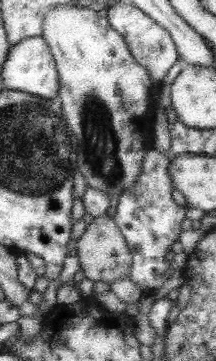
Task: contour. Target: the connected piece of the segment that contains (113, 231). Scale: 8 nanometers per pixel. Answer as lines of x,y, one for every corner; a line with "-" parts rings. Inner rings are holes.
98,217
87,227
78,240
78,255
86,277
94,283
104,280
108,284
114,284
122,278
132,278
134,251
114,217

